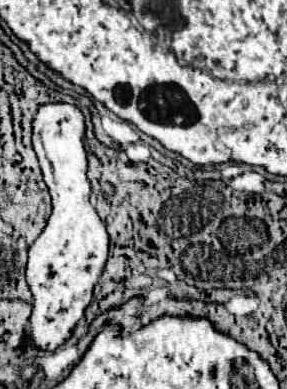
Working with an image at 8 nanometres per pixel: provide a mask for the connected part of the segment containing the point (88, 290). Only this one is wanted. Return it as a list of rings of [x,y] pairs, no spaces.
[[[69,103],[41,105],[33,119],[33,149],[53,199],[53,213],[43,233],[29,247],[27,283],[35,299],[29,335],[39,349],[53,351],[69,339],[85,307],[91,303],[93,287],[107,261],[109,235],[89,203],[91,183],[87,179],[85,115],[81,109]]]

